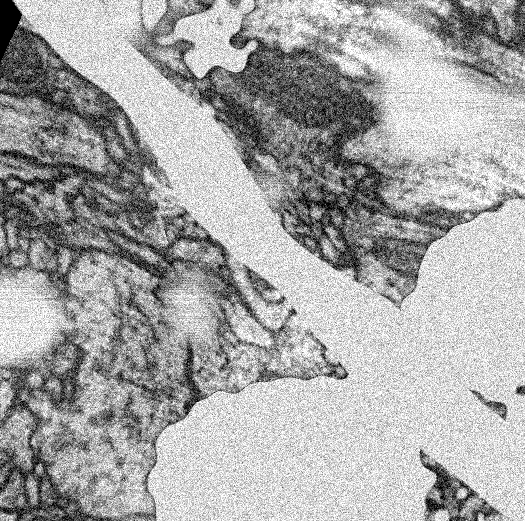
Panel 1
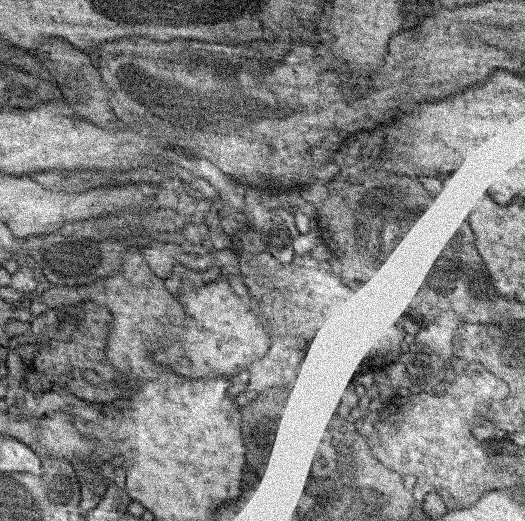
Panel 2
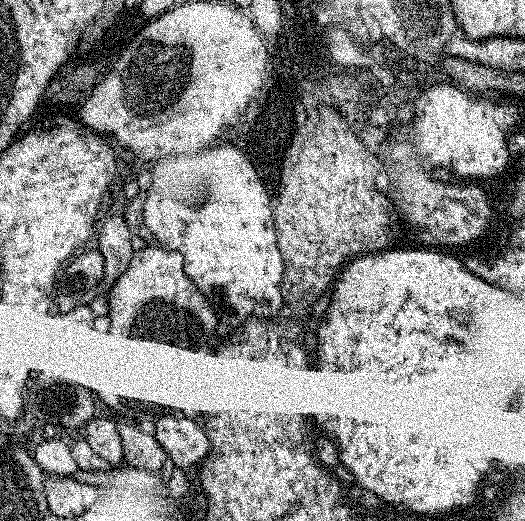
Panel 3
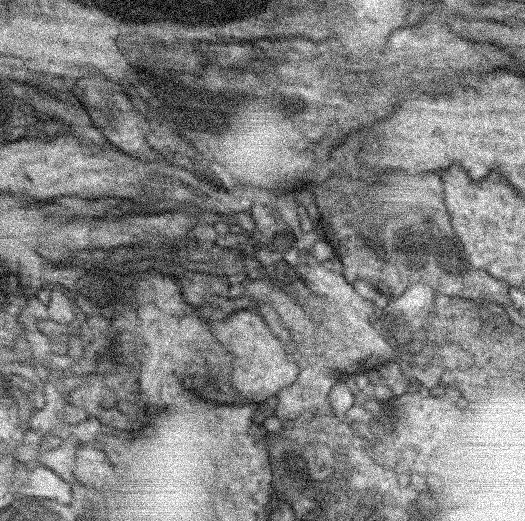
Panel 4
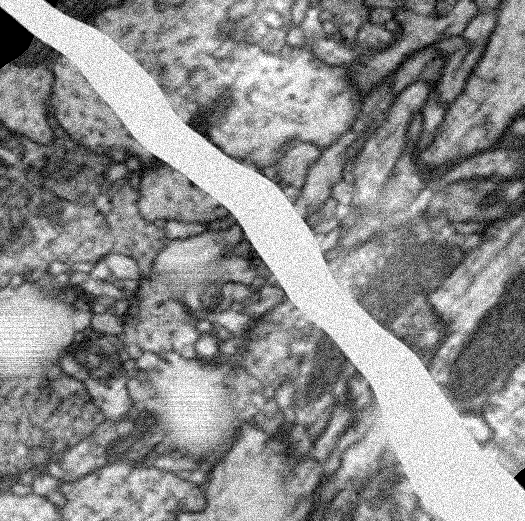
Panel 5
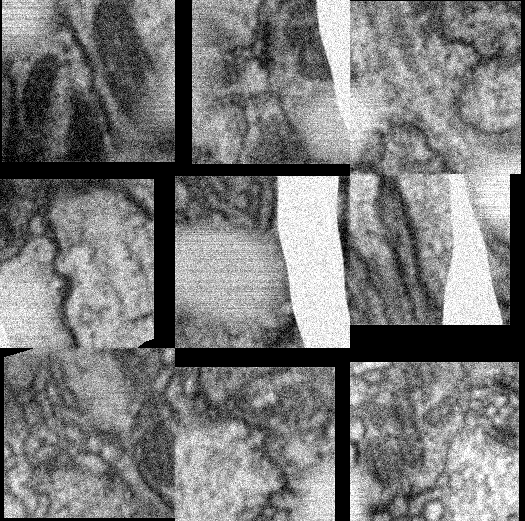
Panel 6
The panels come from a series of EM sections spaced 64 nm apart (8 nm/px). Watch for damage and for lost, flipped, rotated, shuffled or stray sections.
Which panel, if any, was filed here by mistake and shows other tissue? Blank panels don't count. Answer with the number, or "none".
3

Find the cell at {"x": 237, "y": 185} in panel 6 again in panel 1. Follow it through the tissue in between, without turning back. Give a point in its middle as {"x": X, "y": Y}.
{"x": 173, "y": 230}

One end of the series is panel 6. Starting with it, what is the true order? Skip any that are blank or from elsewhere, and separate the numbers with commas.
6, 2, 4, 5, 1

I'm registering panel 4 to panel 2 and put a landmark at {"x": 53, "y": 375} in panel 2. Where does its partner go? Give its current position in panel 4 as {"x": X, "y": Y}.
{"x": 89, "y": 407}

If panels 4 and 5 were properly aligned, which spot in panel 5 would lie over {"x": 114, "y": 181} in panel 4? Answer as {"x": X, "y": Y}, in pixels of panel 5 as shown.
{"x": 439, "y": 155}

